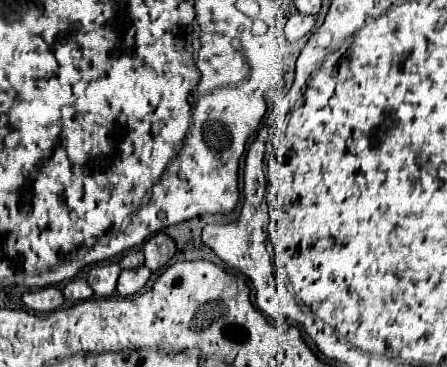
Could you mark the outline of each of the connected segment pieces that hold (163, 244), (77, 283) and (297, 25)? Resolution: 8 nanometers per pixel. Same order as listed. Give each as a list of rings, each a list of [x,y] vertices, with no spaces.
[[[156,233],[144,245],[146,267],[150,271],[158,271],[174,257],[174,253],[176,253],[176,245],[174,245],[172,237],[166,233]]]
[[[72,279],[64,285],[64,297],[66,297],[66,303],[78,303],[78,301],[84,301],[84,299],[90,299],[94,295],[92,287],[88,285],[86,279]]]
[[[300,13],[292,15],[284,27],[284,33],[286,33],[286,39],[288,41],[296,41],[296,39],[302,39],[306,33],[312,31],[314,27],[314,17],[304,17]]]

